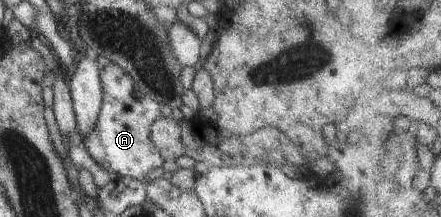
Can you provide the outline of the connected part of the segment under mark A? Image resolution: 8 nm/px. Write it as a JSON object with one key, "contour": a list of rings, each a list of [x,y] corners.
{"contour":[[[109,64],[101,69],[102,104],[95,128],[83,139],[82,146],[91,158],[105,170],[117,174],[145,180],[147,174],[164,163],[161,152],[149,138],[151,124],[161,117],[159,102],[145,96],[135,84],[135,79],[120,66]]]}

